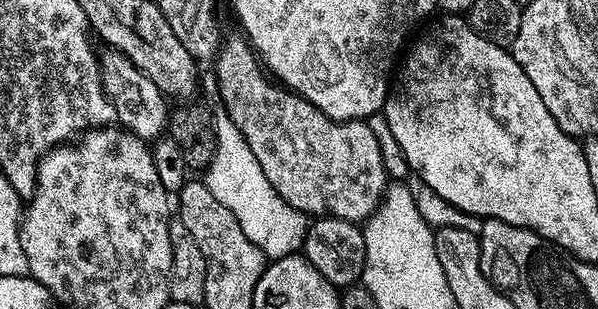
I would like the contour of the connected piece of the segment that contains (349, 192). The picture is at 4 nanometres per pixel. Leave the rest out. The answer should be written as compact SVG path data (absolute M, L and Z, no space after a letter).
M278 88L267 94L267 102L255 102L255 106L247 106L247 110L235 110L233 122L239 122L242 135L247 134L247 142L255 146L255 154L287 154L287 158L291 158L291 146L295 146L295 150L299 150L299 146L307 146L307 158L319 158L319 209L316 215L326 215L323 206L331 206L331 211L335 210L330 216L332 219L347 214L344 222L363 224L367 221L363 214L371 217L367 210L375 213L389 179L383 170L381 148L366 121L333 122L318 113L312 102L290 90L279 94Z

